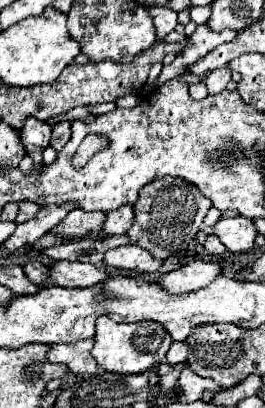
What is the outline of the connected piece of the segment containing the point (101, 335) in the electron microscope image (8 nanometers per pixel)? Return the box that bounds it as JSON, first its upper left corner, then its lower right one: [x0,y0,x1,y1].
[91,317,171,373]

